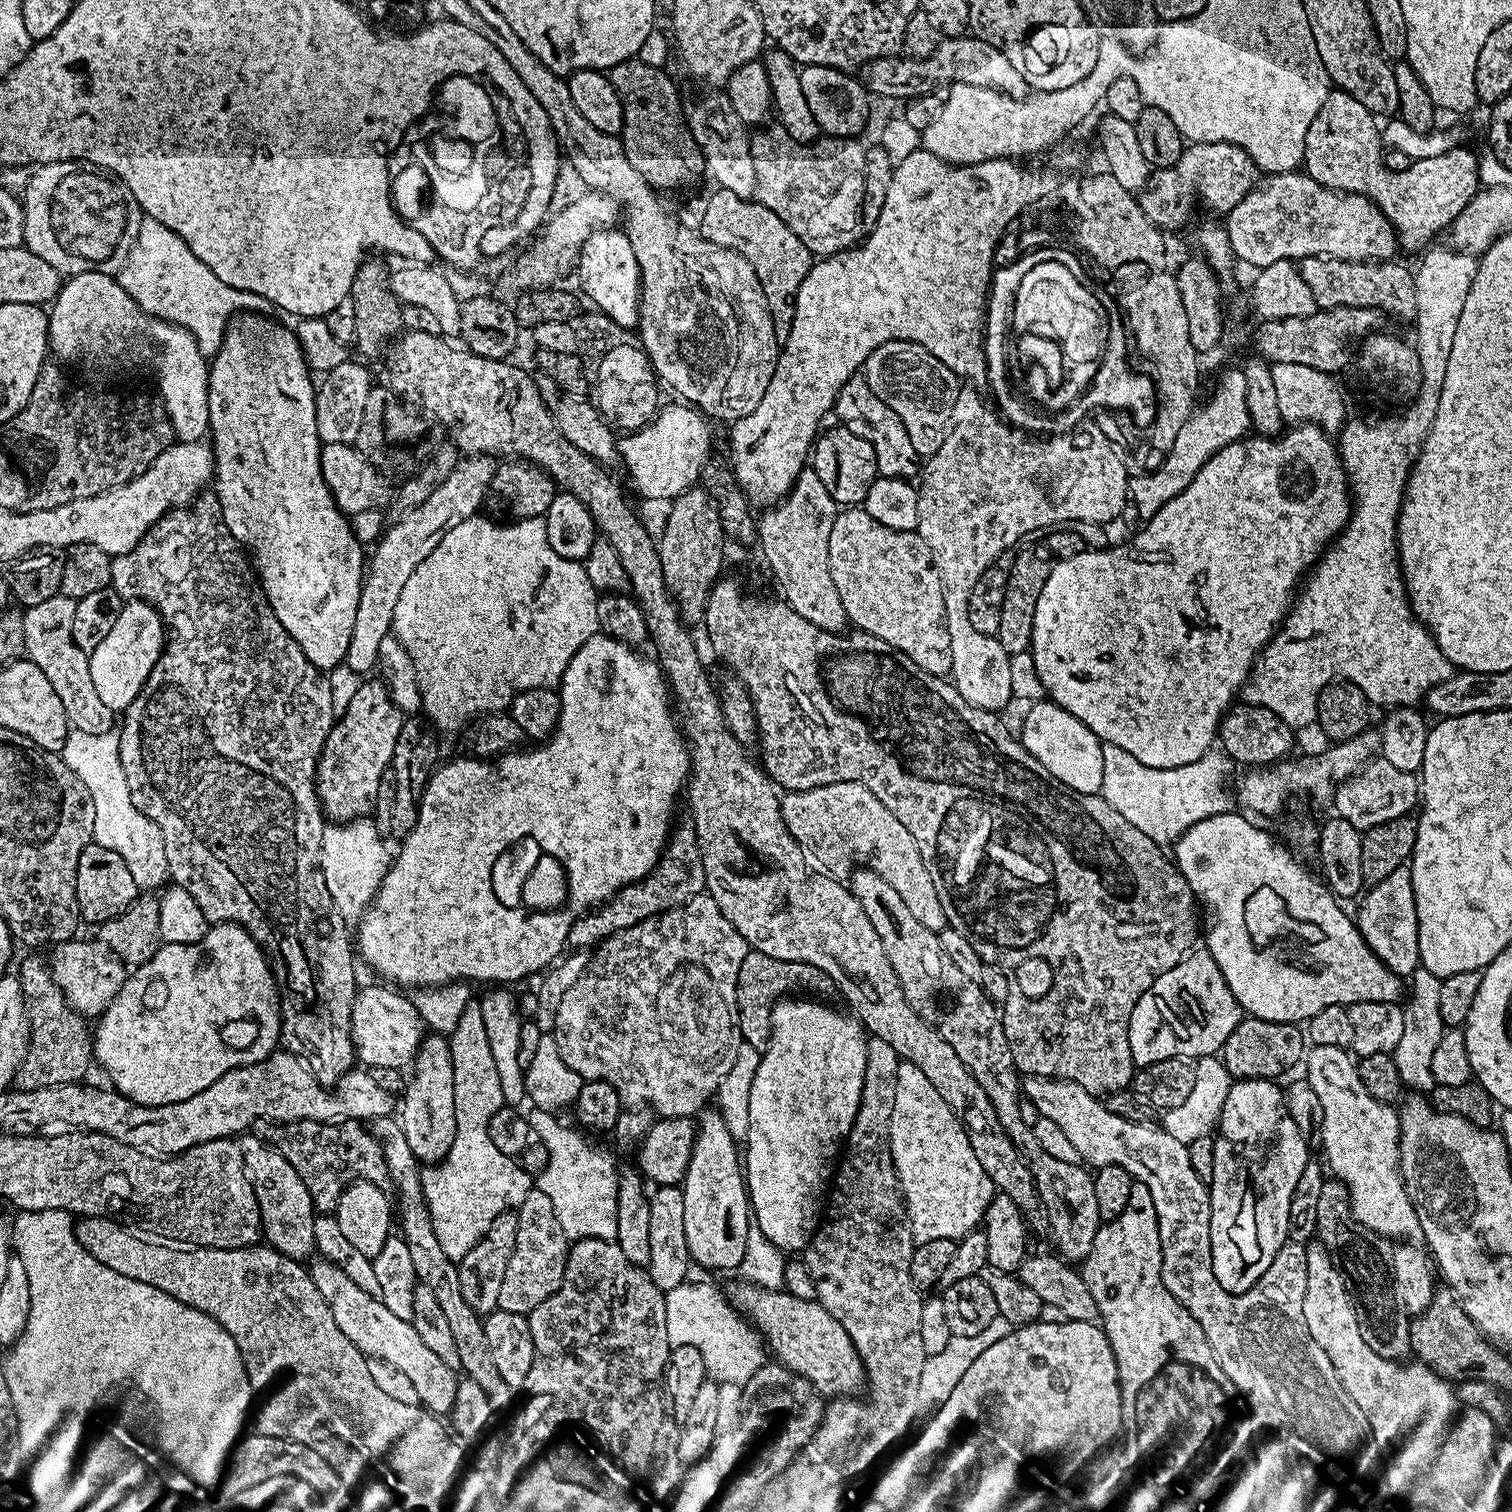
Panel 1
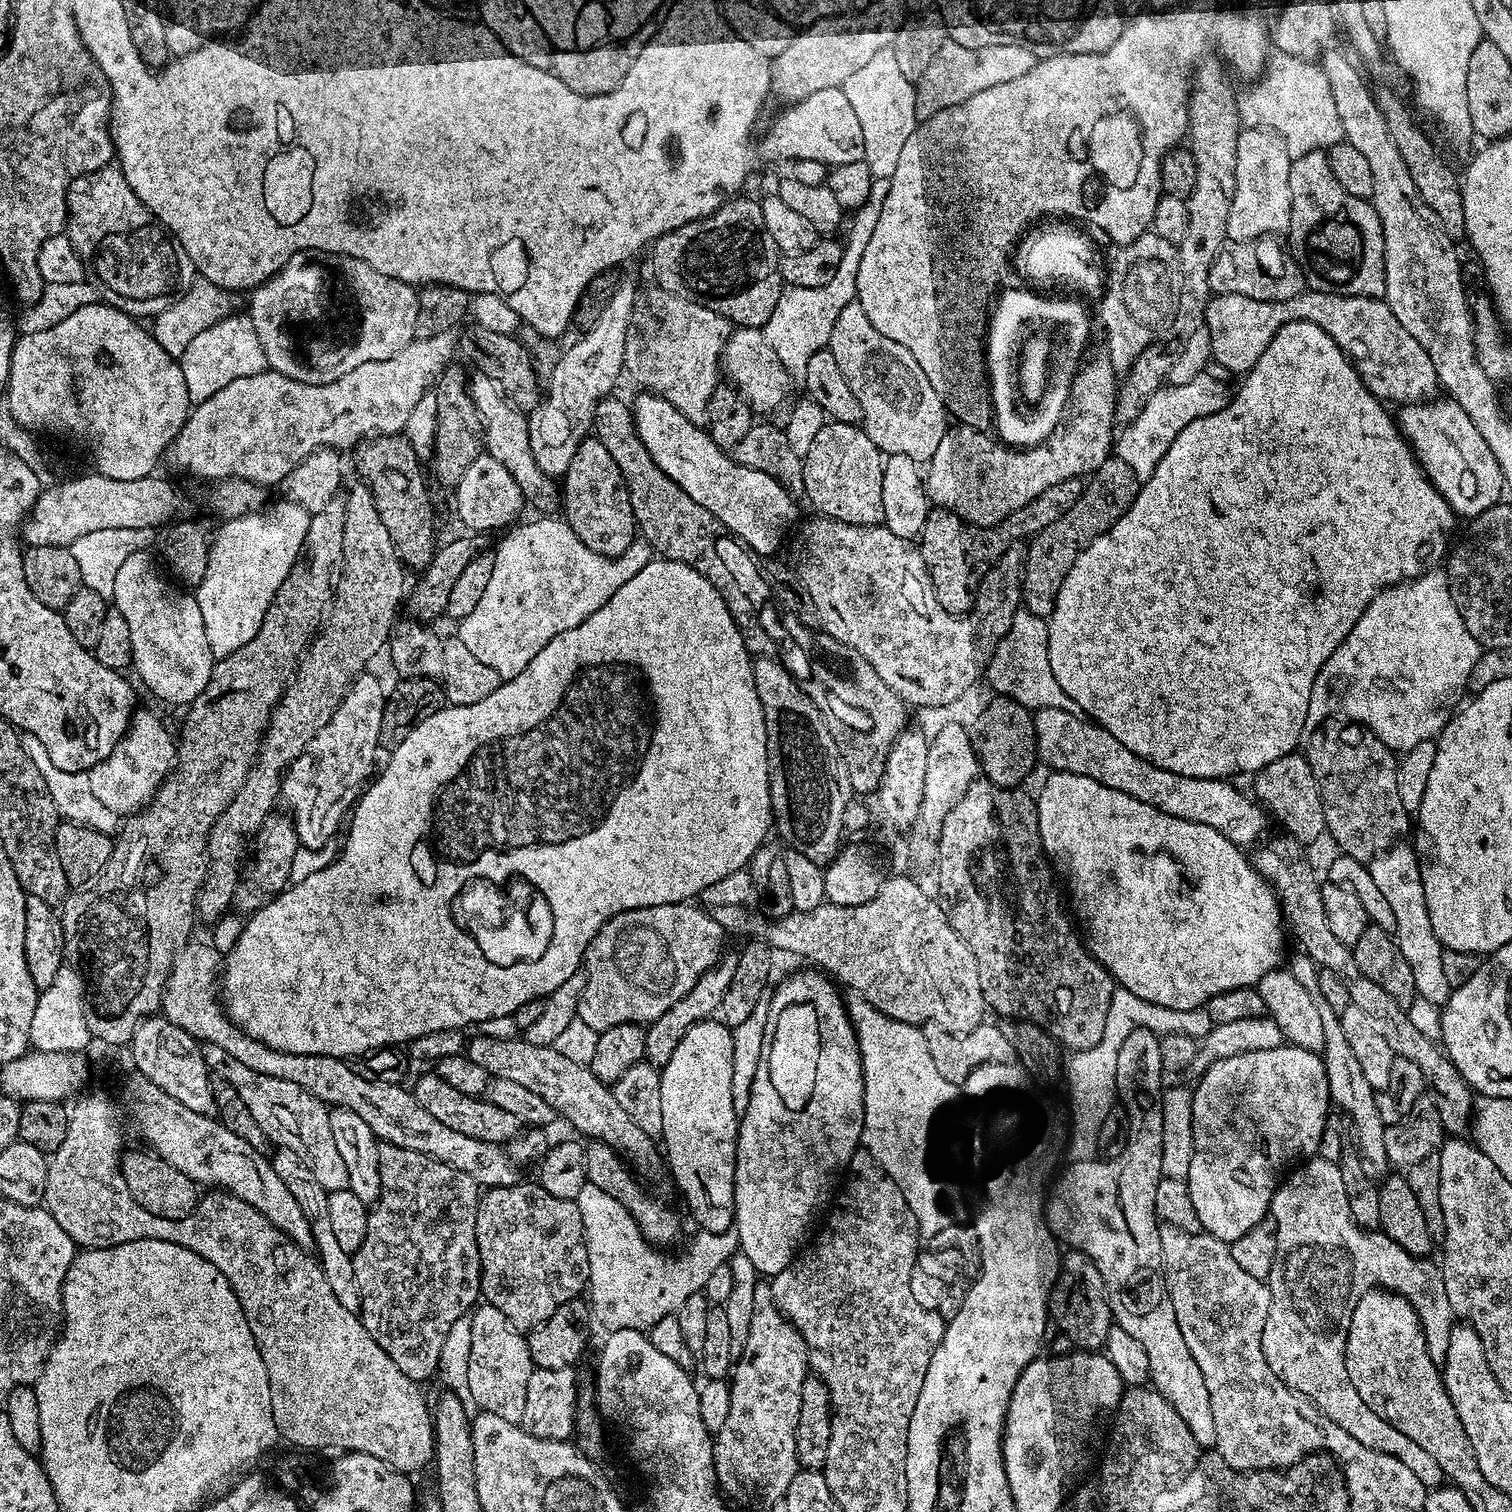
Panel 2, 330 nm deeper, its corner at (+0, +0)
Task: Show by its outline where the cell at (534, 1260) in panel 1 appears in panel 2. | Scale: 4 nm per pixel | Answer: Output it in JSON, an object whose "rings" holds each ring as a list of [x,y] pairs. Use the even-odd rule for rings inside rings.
{"rings":[[[517,1182],[508,1188],[487,1189],[481,1195],[480,1205],[476,1208],[476,1241],[478,1242],[478,1254],[480,1255],[480,1290],[483,1299],[487,1303],[493,1304],[498,1310],[502,1310],[502,1314],[506,1314],[506,1318],[510,1318],[510,1322],[514,1322],[514,1326],[520,1332],[525,1334],[531,1332],[542,1322],[546,1322],[546,1318],[550,1318],[550,1314],[554,1314],[554,1310],[558,1310],[566,1302],[577,1299],[588,1287],[590,1262],[586,1250],[582,1214],[578,1214],[578,1206],[574,1200],[554,1198],[554,1194],[550,1194],[545,1188],[541,1188],[539,1183],[523,1184],[523,1182]]]}

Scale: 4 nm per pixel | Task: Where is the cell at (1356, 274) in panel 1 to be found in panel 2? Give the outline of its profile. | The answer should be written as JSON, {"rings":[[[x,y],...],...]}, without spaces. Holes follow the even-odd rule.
{"rings":[[[1260,236],[1257,240],[1226,243],[1210,267],[1209,282],[1213,293],[1218,296],[1242,294],[1259,300],[1289,300],[1305,291],[1304,272],[1300,269],[1303,267],[1274,241],[1272,236]]]}

